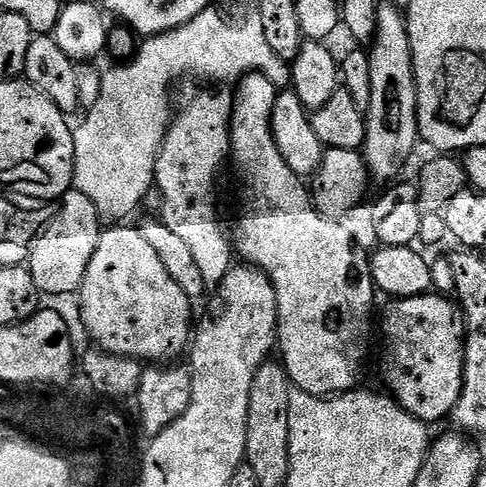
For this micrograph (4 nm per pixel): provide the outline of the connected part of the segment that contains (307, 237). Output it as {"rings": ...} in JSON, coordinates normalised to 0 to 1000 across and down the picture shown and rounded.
{"rings":[[[510,148],[490,162],[492,187],[479,193],[475,211],[471,333],[484,339],[484,357],[500,380],[500,441],[484,456],[479,513],[490,528],[492,522],[500,528],[494,532],[506,544],[539,554],[562,583],[574,651],[570,727],[574,719],[572,733],[597,791],[632,809],[687,813],[720,803],[739,776],[739,749],[755,719],[755,684],[767,678],[763,626],[776,614],[776,598],[763,583],[761,561],[739,556],[722,480],[698,458],[704,454],[656,437],[626,368],[578,329],[578,312],[570,312],[558,277],[558,230],[570,179],[533,150]]]}

